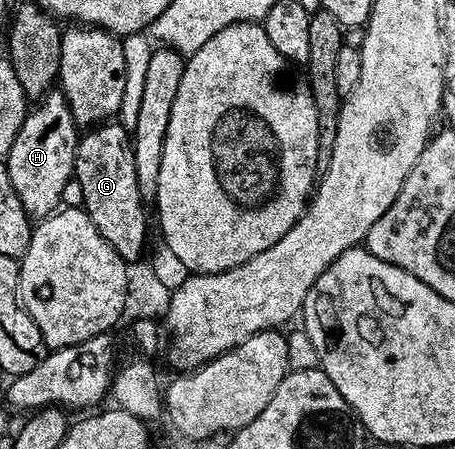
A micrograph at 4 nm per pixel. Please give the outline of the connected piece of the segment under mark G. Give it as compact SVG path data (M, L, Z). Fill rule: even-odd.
M102 123L82 132L77 142L73 175L76 184L81 184L80 204L91 223L95 223L99 235L115 247L126 263L139 260L149 237L151 219L145 215L147 203L139 191L139 175L135 175L131 133L120 123Z

